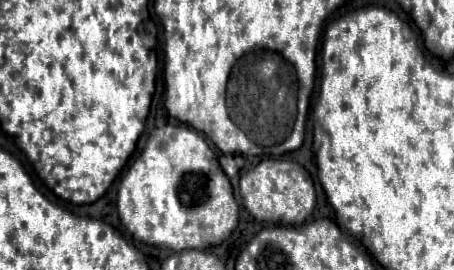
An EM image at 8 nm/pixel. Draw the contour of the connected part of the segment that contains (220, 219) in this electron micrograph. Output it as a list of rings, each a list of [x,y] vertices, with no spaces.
[[[167,123],[150,134],[144,152],[120,180],[118,214],[120,222],[134,236],[134,240],[152,246],[166,246],[170,250],[206,250],[210,246],[218,246],[238,226],[238,204],[234,200],[228,176],[222,172],[204,136],[186,124]]]

